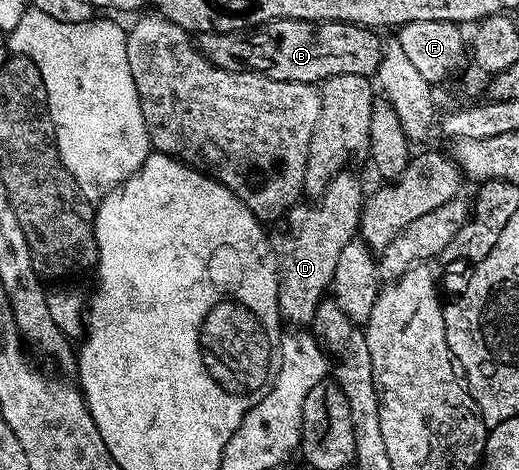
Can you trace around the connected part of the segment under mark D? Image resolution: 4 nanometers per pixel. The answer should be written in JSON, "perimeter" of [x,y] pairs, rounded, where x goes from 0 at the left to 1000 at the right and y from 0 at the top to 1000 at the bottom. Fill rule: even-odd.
{"perimeter":[[[676,364],[655,366],[632,398],[618,409],[611,430],[572,432],[551,455],[557,477],[520,502],[524,543],[539,583],[536,651],[541,674],[563,689],[599,691],[617,640],[626,636],[628,619],[640,602],[640,585],[651,566],[659,523],[667,523],[688,500],[694,455],[705,423],[696,383]],[[574,477],[636,477],[636,485],[599,487]]]}

